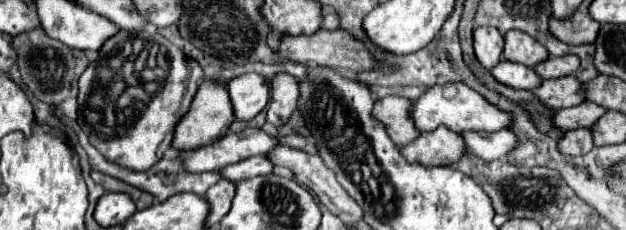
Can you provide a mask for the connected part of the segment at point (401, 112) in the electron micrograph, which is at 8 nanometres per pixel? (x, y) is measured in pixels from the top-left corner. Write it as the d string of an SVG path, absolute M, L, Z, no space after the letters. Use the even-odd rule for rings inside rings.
M385 96L375 102L373 116L387 128L387 134L397 146L413 142L419 132L411 122L411 100L399 96Z

